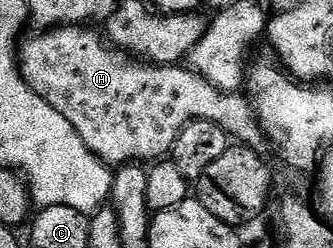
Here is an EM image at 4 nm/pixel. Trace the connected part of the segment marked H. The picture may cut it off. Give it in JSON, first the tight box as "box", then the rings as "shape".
{"box":[17,25,265,167],"shape":[[[60,25],[53,29],[36,32],[36,37],[31,37],[27,42],[25,42],[26,40],[22,42],[21,48],[17,53],[17,60],[19,72],[22,73],[25,83],[37,95],[41,95],[41,99],[45,99],[45,103],[49,103],[49,107],[61,111],[61,115],[65,115],[65,119],[69,119],[69,123],[73,123],[77,135],[81,135],[81,139],[89,147],[89,151],[96,153],[106,165],[109,167],[122,167],[132,163],[151,163],[156,159],[166,158],[175,145],[179,132],[191,121],[216,121],[236,142],[252,147],[262,146],[261,143],[265,133],[259,124],[259,117],[255,114],[255,106],[251,104],[246,96],[223,92],[217,86],[214,86],[213,83],[203,78],[201,74],[195,72],[194,69],[184,67],[182,64],[153,65],[142,59],[136,59],[131,54],[124,53],[122,49],[112,47],[105,40],[104,34],[100,30],[98,33],[95,29],[98,28],[88,27],[87,25]]]}

